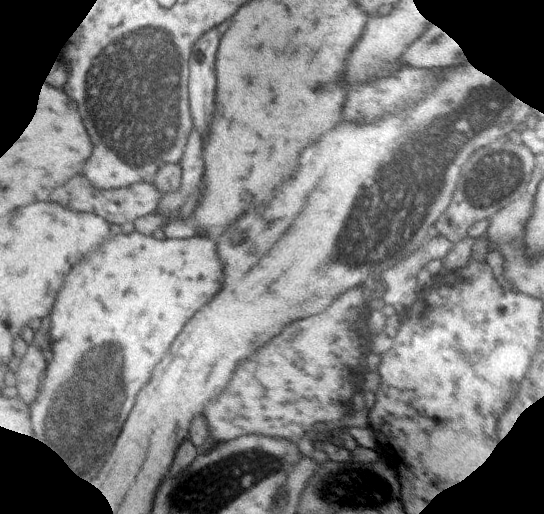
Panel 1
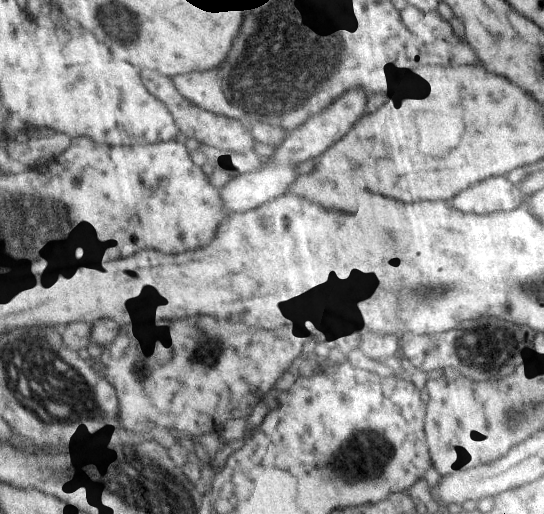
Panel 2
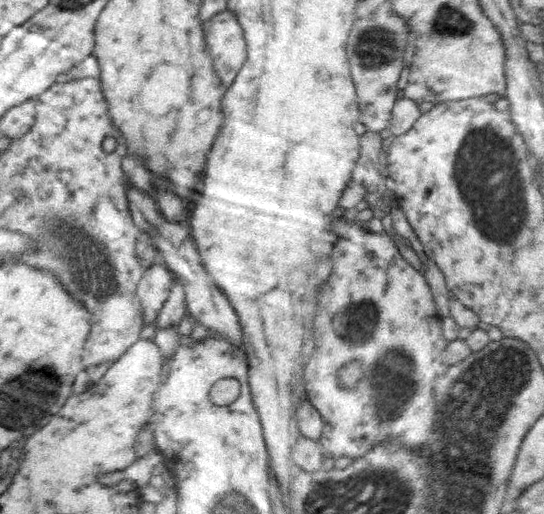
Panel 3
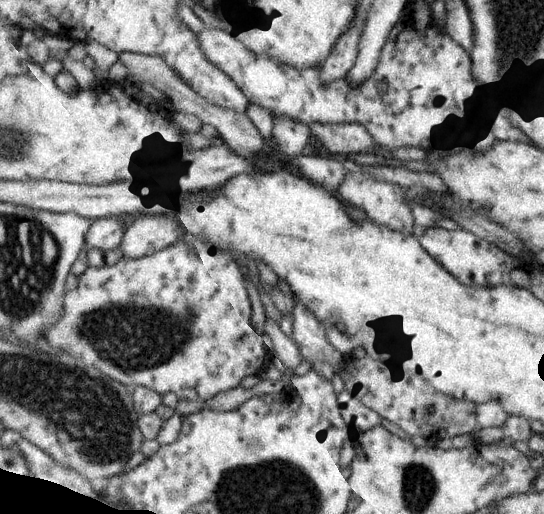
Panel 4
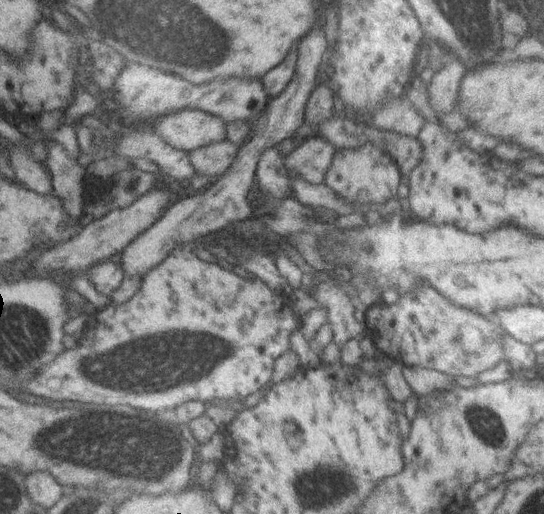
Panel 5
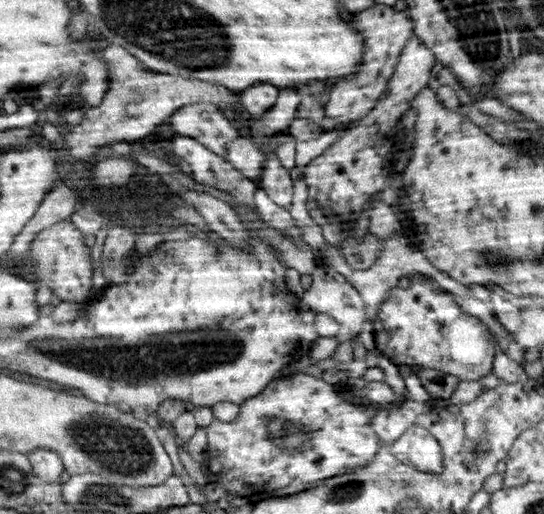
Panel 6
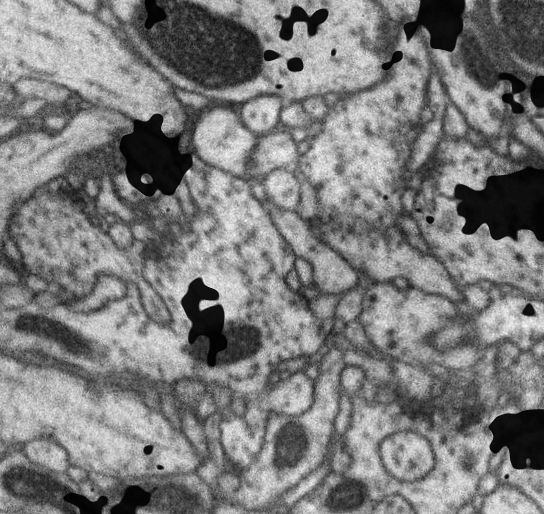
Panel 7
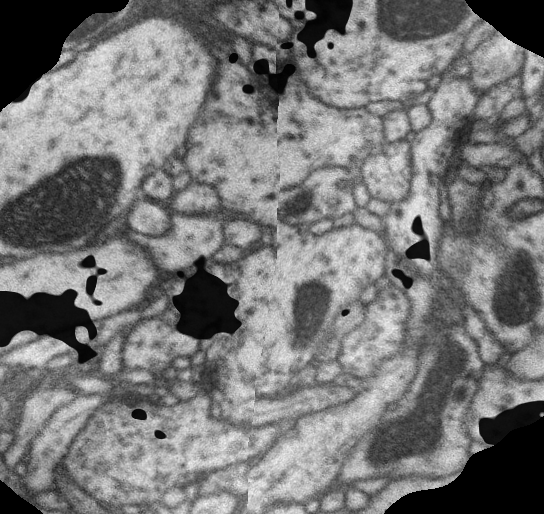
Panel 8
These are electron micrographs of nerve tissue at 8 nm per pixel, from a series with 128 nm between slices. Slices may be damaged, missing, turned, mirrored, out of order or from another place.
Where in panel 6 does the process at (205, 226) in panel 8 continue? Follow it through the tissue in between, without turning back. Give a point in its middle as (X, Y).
(206, 124)

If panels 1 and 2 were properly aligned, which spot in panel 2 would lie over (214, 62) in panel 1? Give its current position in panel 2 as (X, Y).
(367, 105)

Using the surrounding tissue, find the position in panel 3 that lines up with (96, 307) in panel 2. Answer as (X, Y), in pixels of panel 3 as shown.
(300, 443)

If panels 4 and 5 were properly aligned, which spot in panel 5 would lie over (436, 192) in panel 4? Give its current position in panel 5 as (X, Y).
(415, 144)

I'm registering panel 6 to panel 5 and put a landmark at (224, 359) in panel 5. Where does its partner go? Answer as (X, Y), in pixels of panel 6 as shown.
(213, 364)

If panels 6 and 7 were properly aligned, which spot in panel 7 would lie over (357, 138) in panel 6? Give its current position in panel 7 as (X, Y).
(364, 132)

